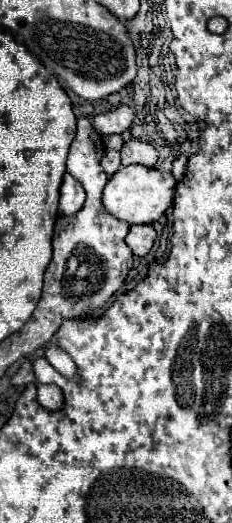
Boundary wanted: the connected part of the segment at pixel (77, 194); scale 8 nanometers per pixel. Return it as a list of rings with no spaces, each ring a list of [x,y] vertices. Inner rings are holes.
[[[65,174],[63,186],[61,186],[61,202],[59,202],[59,212],[65,216],[71,216],[81,210],[85,202],[85,190],[81,182],[77,182],[71,174]]]

